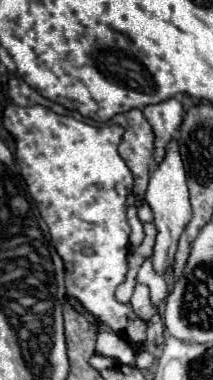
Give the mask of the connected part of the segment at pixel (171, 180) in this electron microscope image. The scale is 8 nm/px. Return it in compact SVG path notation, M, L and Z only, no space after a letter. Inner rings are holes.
M173 138L173 140L165 146L165 156L163 156L163 160L161 160L159 164L155 164L155 168L151 170L151 180L149 180L149 186L147 186L145 202L147 202L149 208L153 210L155 226L157 226L157 230L159 230L151 262L153 262L155 270L157 270L157 274L163 274L163 272L169 268L169 264L173 264L179 236L181 236L181 232L185 230L185 224L189 222L189 216L191 216L189 192L187 192L187 180L185 180L185 168L183 168L183 160L181 160L181 156L179 156L179 140L177 140L177 138Z

